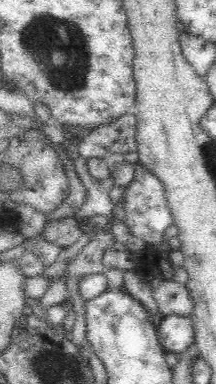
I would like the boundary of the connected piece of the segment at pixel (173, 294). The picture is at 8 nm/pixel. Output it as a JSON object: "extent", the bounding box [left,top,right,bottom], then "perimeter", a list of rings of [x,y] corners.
{"extent":[150,278,194,317],"perimeter":[[[154,278],[150,284],[153,288],[152,297],[158,304],[161,316],[178,314],[191,317],[194,304],[186,285],[182,286],[178,282],[159,278]]]}

